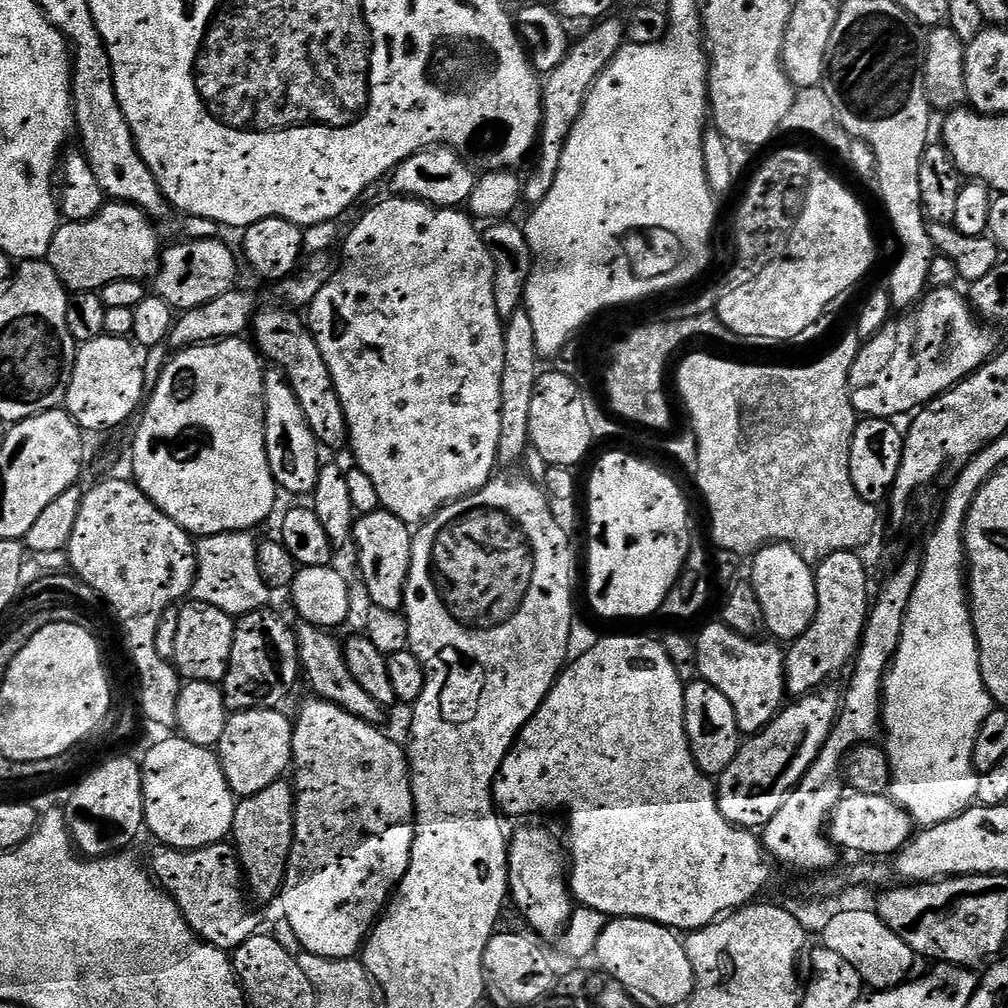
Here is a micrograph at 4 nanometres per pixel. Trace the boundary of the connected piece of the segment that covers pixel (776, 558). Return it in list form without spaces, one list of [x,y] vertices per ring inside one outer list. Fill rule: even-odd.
[[[766,544],[751,557],[750,583],[762,602],[764,627],[777,641],[796,640],[816,617],[816,577],[813,565],[807,564],[789,544]]]

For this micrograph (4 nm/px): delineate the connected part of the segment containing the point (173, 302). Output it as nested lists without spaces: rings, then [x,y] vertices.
[[[185,239],[185,244],[165,247],[160,254],[160,266],[154,277],[155,295],[164,300],[173,310],[197,308],[222,294],[233,291],[236,284],[236,256],[223,244],[223,239]]]

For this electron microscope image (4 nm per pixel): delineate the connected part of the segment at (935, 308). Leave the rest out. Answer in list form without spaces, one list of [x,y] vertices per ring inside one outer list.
[[[933,287],[907,314],[897,315],[872,337],[863,341],[848,379],[848,393],[852,409],[861,417],[892,420],[899,412],[915,413],[929,404],[935,396],[949,392],[971,372],[977,372],[998,351],[996,336],[989,325],[982,322],[971,303],[956,293],[955,287]]]

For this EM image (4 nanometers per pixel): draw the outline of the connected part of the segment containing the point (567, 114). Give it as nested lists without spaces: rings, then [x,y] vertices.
[[[604,18],[599,21],[580,41],[573,43],[568,52],[568,57],[553,72],[547,73],[542,84],[544,98],[544,123],[538,137],[538,156],[540,161],[536,169],[523,181],[523,199],[529,205],[535,206],[550,194],[550,186],[554,186],[554,178],[558,174],[558,166],[562,158],[564,144],[568,140],[570,130],[582,114],[582,106],[586,102],[589,92],[596,85],[598,77],[604,73],[608,63],[615,58],[620,48],[624,47],[625,25],[619,20]]]

